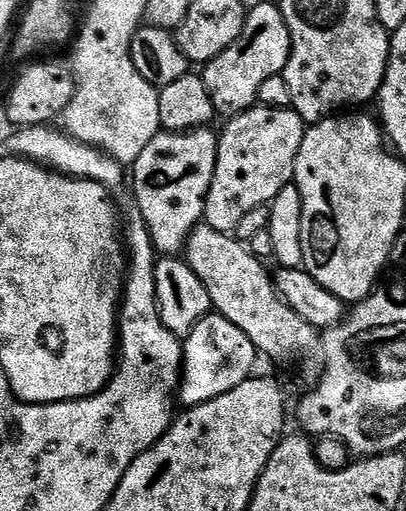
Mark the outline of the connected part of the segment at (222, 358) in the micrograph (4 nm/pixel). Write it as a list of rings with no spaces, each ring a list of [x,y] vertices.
[[[211,312],[195,328],[183,342],[183,365],[181,367],[181,384],[179,402],[182,407],[198,406],[207,400],[215,400],[215,396],[223,396],[223,392],[231,392],[239,388],[247,379],[254,377],[259,359],[259,351],[251,340],[231,320],[223,315]]]

